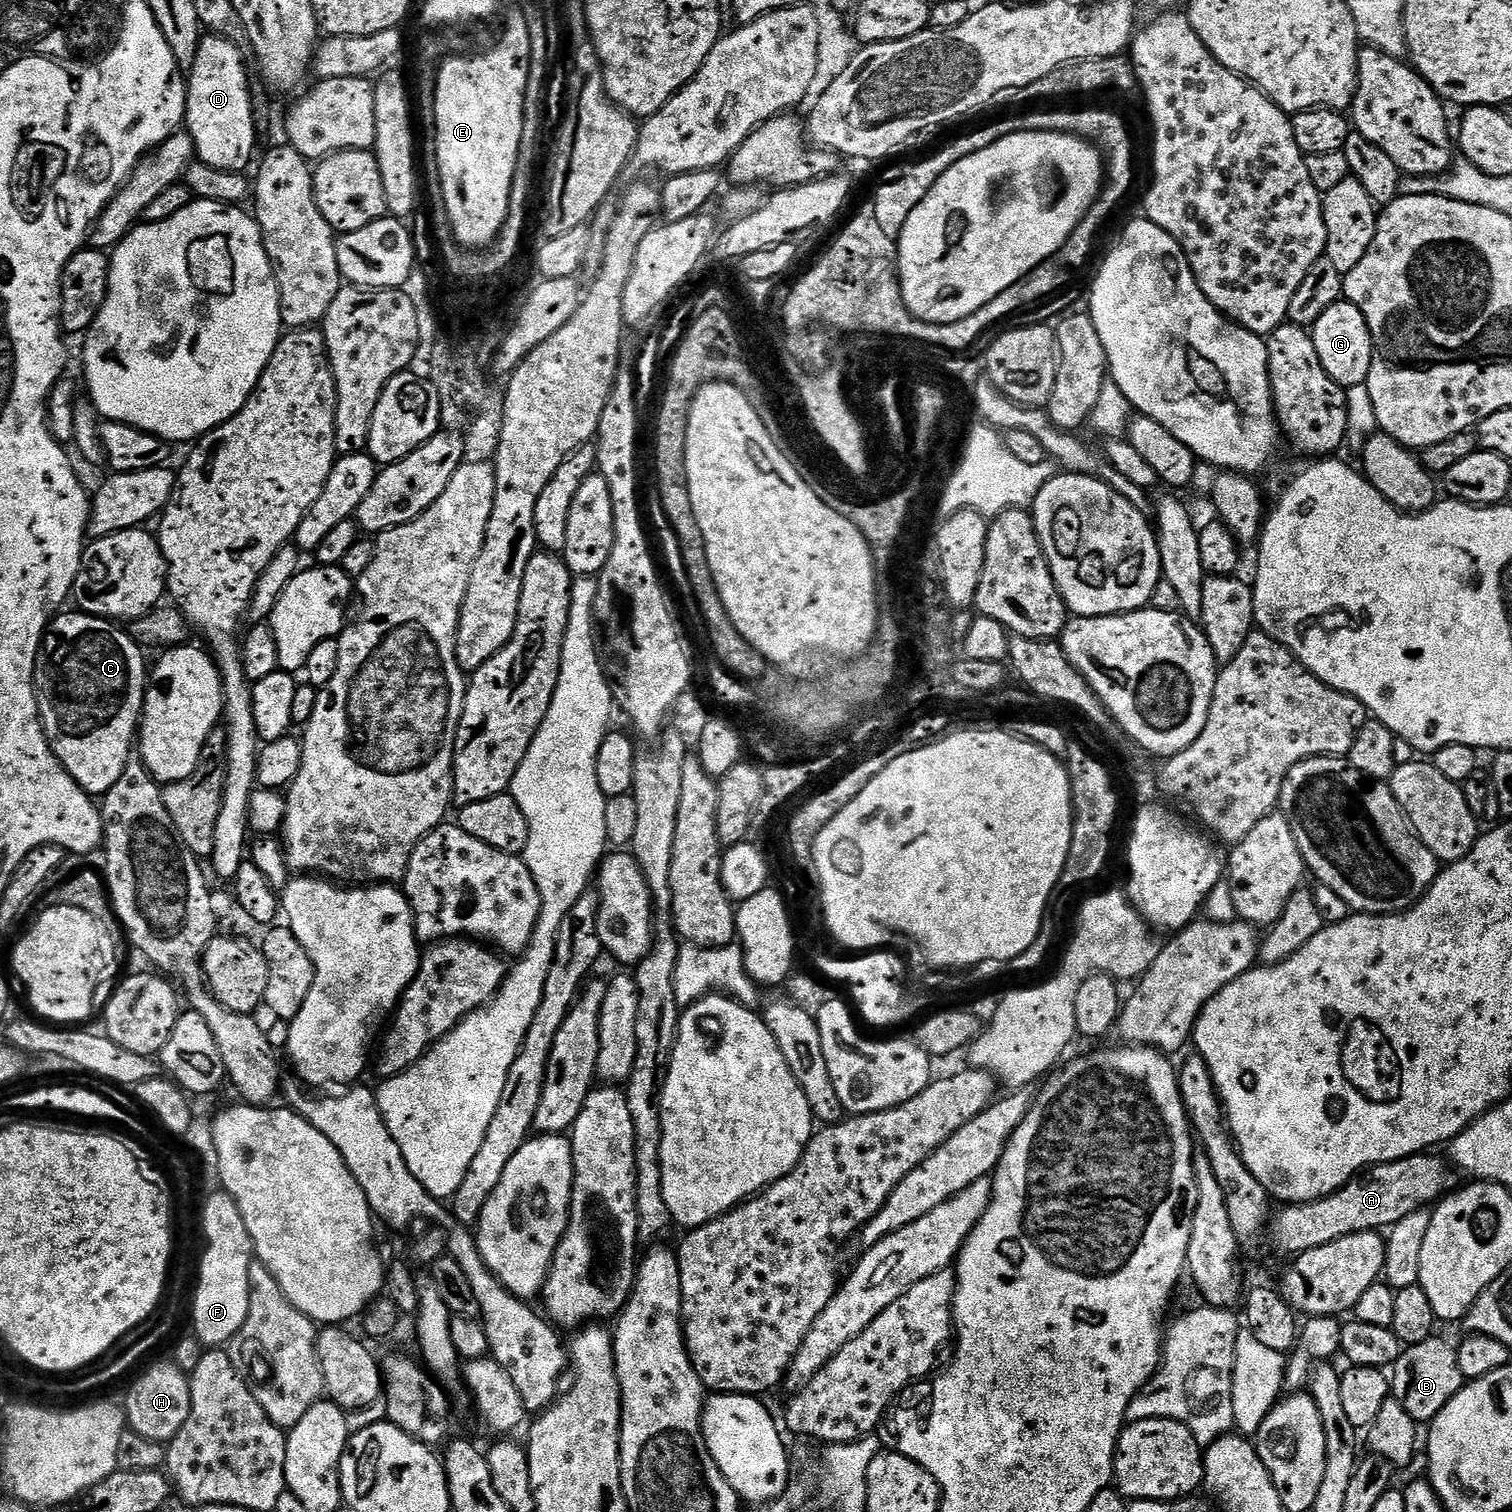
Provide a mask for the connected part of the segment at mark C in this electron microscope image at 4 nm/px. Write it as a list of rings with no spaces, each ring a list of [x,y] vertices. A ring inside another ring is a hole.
[[[79,610],[71,611],[57,615],[49,623],[44,639],[40,641],[40,653],[36,655],[36,669],[32,675],[32,682],[36,686],[36,701],[40,707],[40,721],[44,723],[44,733],[48,739],[48,745],[52,747],[52,753],[56,755],[61,766],[68,771],[70,778],[74,778],[74,782],[78,782],[81,790],[93,798],[100,798],[110,790],[110,786],[114,786],[114,782],[118,782],[118,778],[122,778],[122,770],[134,752],[134,741],[137,739],[138,725],[144,711],[146,664],[144,668],[143,654],[145,655],[145,653],[142,651],[141,645],[137,644],[125,629],[124,632],[120,629],[123,627],[117,626],[113,621],[103,620],[101,616],[88,616]]]

